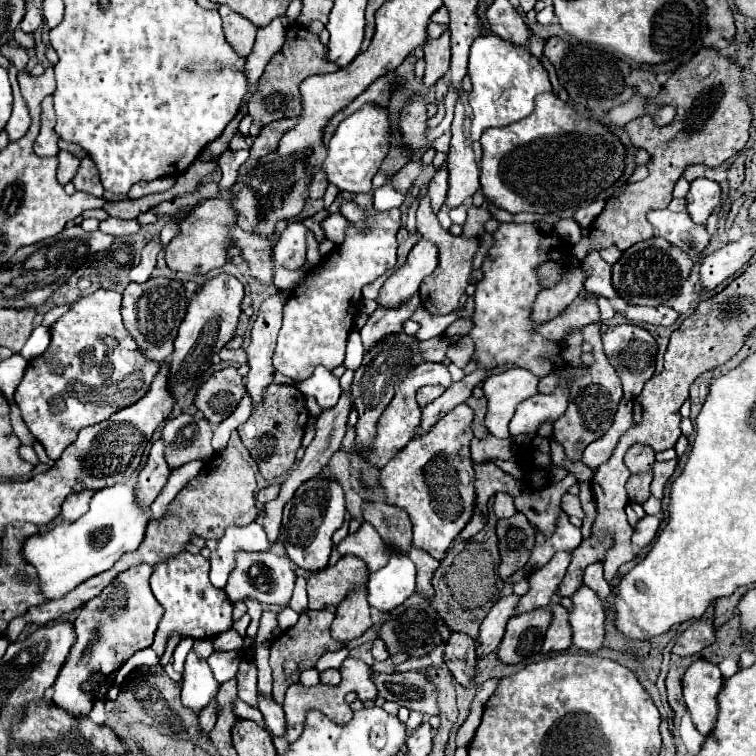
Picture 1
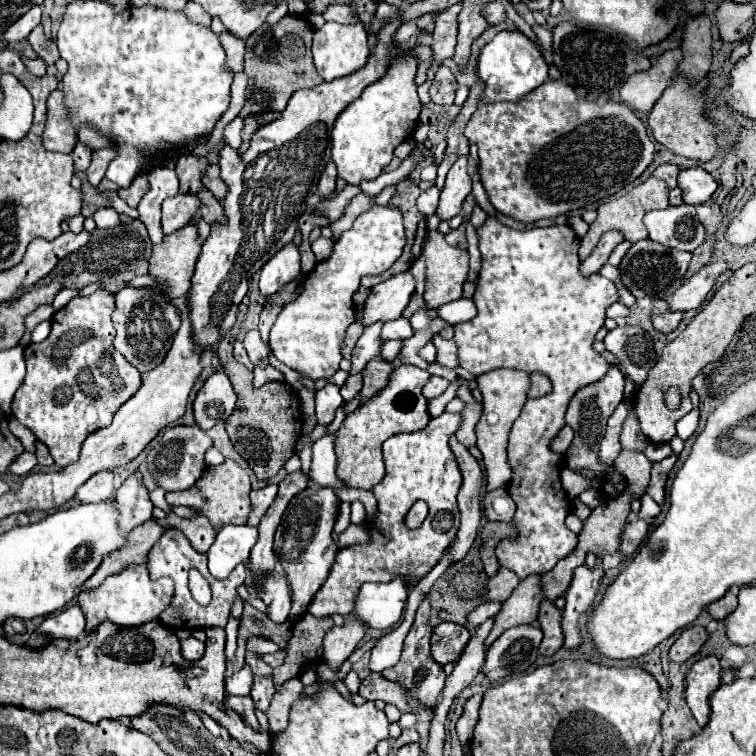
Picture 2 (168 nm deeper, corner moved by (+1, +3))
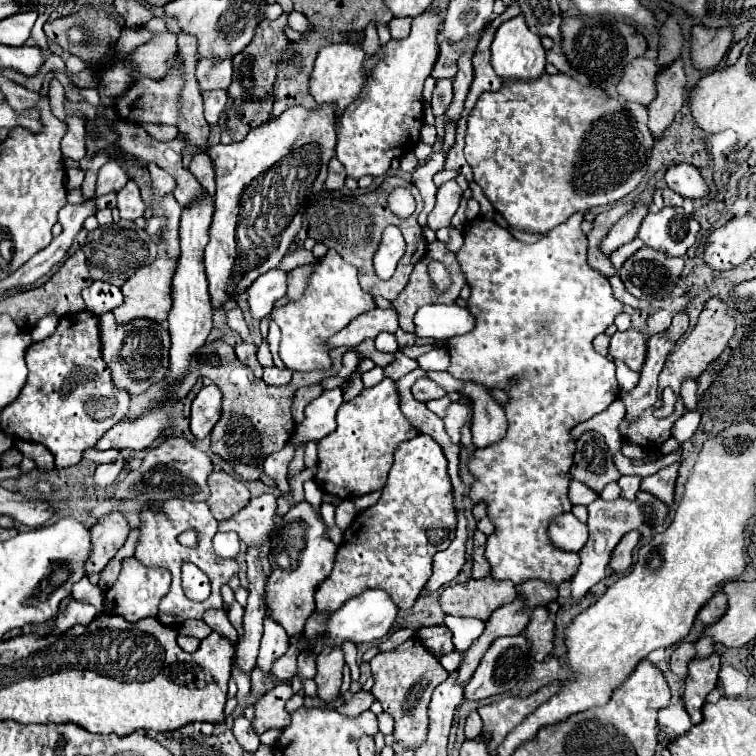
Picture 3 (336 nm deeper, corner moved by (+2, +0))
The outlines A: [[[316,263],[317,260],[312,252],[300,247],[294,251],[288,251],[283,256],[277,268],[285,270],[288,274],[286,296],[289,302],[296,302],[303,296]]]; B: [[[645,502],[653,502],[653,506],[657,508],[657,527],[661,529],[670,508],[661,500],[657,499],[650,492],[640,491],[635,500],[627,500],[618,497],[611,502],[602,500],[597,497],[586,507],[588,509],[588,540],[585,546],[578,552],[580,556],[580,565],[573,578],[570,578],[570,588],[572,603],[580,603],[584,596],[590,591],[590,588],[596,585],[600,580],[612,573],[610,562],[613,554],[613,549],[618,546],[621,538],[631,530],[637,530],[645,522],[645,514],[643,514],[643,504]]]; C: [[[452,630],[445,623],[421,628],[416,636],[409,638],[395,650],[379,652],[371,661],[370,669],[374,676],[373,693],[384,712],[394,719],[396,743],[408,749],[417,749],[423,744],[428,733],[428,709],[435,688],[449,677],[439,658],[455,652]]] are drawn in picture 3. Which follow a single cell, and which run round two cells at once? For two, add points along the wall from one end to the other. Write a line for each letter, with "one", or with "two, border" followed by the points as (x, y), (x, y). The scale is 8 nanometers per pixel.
A: two, border (316, 261), (299, 265), (287, 273)
B: one
C: two, border (415, 637), (426, 648), (438, 659)

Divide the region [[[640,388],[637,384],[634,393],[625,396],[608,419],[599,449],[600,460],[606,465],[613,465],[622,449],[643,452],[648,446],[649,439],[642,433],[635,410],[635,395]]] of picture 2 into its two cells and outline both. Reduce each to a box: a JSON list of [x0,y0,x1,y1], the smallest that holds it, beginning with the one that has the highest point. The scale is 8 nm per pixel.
[[620,384,649,452],[599,402,627,465]]

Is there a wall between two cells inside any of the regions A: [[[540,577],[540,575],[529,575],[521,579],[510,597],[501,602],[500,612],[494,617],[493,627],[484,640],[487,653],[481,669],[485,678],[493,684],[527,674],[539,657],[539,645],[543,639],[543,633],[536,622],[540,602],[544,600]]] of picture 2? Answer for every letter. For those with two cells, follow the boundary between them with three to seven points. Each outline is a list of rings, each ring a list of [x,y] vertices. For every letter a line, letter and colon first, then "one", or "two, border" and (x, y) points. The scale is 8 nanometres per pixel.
A: two, border (535, 624), (518, 624), (507, 628), (486, 649)

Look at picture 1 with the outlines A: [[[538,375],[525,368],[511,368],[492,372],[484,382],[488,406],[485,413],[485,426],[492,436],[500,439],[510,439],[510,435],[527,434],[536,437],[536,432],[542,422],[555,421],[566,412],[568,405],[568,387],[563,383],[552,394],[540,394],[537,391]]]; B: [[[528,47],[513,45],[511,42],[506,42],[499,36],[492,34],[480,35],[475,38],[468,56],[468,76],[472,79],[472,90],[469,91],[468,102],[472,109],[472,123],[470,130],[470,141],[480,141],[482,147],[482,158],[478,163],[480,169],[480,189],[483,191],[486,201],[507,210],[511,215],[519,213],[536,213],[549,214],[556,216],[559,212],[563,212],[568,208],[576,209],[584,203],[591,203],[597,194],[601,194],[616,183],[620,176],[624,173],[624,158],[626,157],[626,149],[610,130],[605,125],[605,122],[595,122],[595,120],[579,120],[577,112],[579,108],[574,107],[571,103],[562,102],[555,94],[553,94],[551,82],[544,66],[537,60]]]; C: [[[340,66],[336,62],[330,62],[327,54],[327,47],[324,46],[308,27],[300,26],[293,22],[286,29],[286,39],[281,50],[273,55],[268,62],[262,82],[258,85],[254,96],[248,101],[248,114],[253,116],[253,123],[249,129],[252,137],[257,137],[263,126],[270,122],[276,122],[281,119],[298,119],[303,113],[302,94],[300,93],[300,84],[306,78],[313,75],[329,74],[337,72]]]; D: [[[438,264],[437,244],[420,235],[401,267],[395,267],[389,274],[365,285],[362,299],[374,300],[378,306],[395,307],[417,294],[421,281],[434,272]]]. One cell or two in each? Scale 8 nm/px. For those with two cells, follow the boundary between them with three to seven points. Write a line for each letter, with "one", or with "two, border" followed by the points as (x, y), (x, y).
A: two, border (538, 393), (526, 397), (514, 409), (507, 425), (510, 434)
B: two, border (552, 91), (542, 93), (535, 100), (532, 111), (523, 119), (488, 127), (480, 140)
C: one
D: two, border (389, 274), (380, 287), (379, 296), (376, 301)

